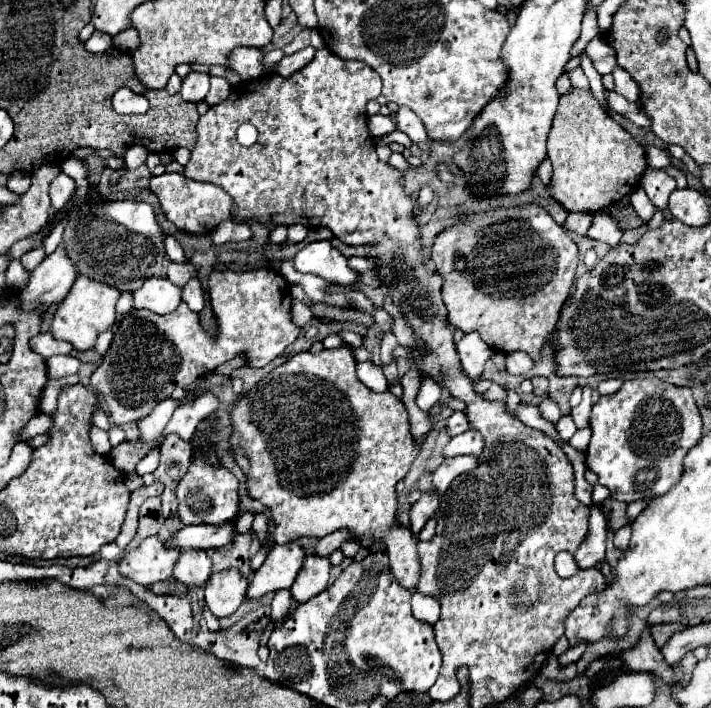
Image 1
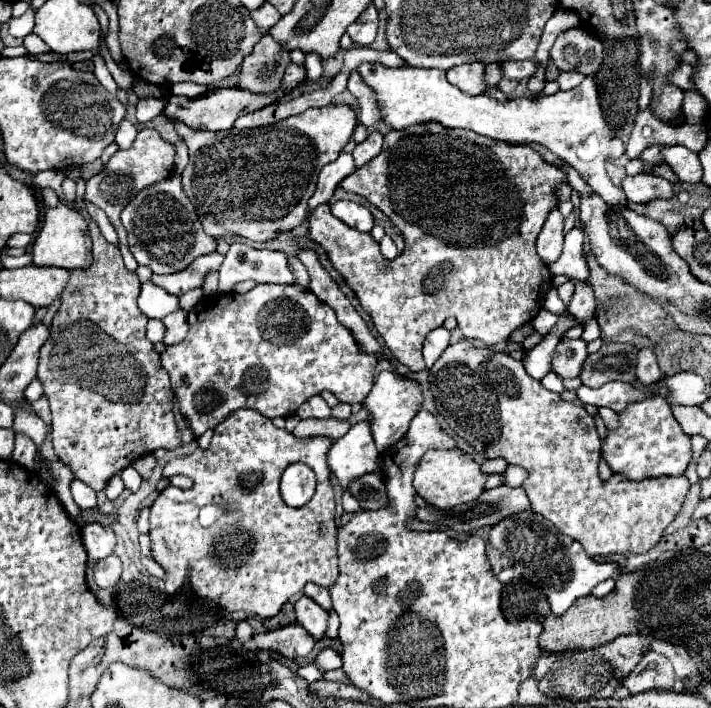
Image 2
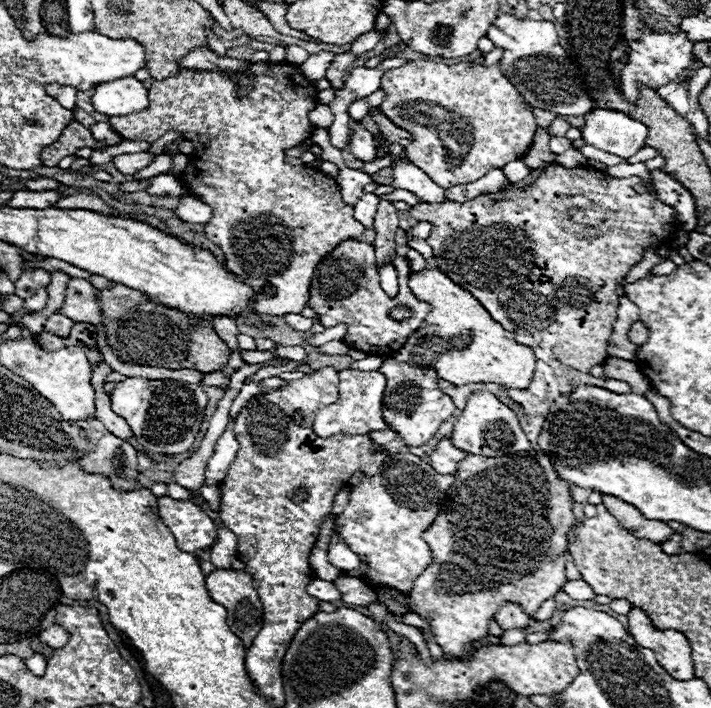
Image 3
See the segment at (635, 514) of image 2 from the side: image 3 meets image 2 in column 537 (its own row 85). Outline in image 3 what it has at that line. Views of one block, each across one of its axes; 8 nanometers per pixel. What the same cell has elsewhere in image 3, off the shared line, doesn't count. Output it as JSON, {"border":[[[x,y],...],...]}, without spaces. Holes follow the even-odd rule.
{"border":[[[412,60],[406,66],[388,70],[382,76],[380,88],[386,94],[380,110],[398,128],[404,128],[414,136],[414,142],[404,148],[404,156],[444,188],[454,186],[456,182],[474,182],[490,170],[522,158],[536,132],[534,114],[522,106],[522,96],[502,74],[498,64],[486,68],[484,64],[470,66],[468,62],[448,66],[432,60]]]}

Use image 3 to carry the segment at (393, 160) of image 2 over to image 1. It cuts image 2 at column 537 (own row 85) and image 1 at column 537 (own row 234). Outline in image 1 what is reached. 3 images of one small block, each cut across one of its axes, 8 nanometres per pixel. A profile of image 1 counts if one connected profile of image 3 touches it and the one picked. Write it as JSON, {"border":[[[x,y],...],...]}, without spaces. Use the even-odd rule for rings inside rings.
{"border":[[[526,206],[526,208],[500,208],[500,210],[492,210],[486,214],[472,214],[468,216],[466,222],[460,222],[448,230],[444,230],[434,246],[432,246],[432,262],[436,266],[436,270],[444,276],[444,290],[442,290],[442,298],[444,304],[448,308],[448,320],[454,328],[460,328],[462,332],[478,332],[482,336],[482,340],[498,352],[512,352],[512,350],[522,350],[526,354],[532,356],[532,360],[540,358],[540,350],[544,348],[548,336],[552,334],[552,330],[556,328],[558,322],[558,312],[562,308],[562,304],[566,302],[566,298],[570,296],[570,290],[574,286],[574,274],[576,274],[576,266],[578,266],[578,244],[570,238],[570,234],[552,220],[552,216],[540,208],[540,206]]]}

